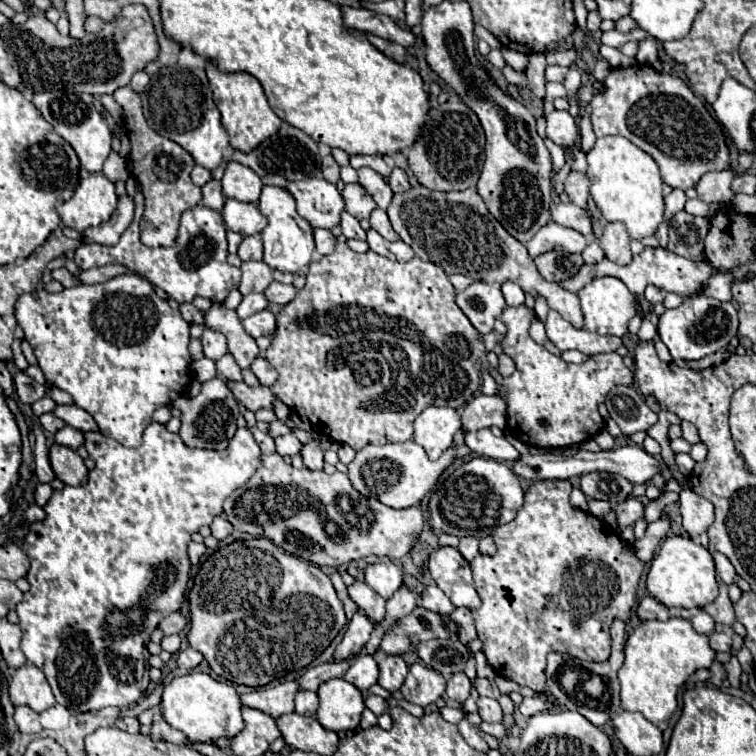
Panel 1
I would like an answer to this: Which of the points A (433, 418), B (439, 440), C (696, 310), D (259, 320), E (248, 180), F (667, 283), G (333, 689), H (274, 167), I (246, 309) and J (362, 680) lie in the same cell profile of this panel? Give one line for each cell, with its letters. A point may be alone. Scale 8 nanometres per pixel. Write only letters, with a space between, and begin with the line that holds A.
A B
C
D
E
F
G
H
I
J

